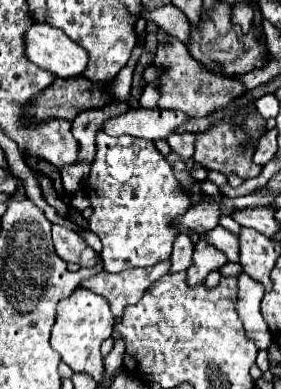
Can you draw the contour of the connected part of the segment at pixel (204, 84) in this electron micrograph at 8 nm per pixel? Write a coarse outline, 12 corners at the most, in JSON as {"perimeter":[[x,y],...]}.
{"perimeter":[[159,29],[165,67],[159,107],[205,117],[239,97],[239,81],[215,75]]}

